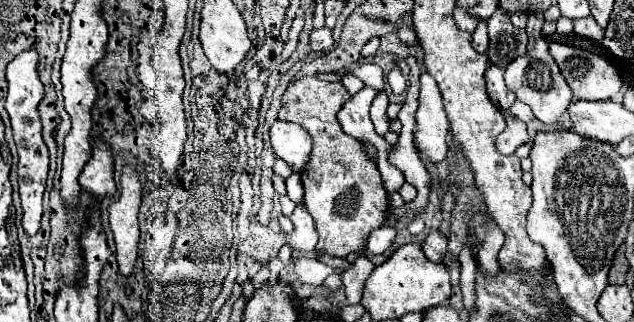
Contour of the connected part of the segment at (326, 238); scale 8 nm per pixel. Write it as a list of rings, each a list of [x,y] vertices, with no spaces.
[[[305,76],[289,84],[281,98],[279,118],[301,124],[313,138],[311,158],[301,172],[305,188],[305,208],[315,220],[319,232],[317,250],[325,250],[331,256],[347,258],[351,252],[359,252],[367,246],[369,234],[375,228],[387,224],[389,198],[381,184],[381,174],[373,158],[367,154],[363,142],[347,136],[341,128],[335,128],[335,114],[351,98],[343,84],[329,84]]]

